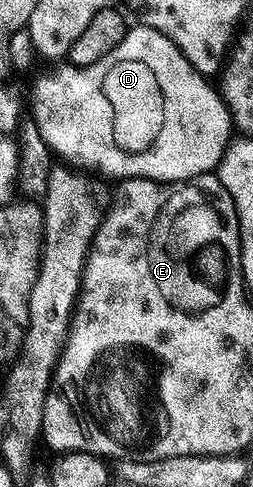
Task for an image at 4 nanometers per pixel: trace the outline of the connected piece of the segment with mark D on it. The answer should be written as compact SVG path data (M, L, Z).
M132 26L122 38L122 42L118 42L118 46L114 46L114 50L110 50L110 54L106 54L106 58L102 58L85 68L77 68L71 62L64 62L61 68L46 73L32 88L32 112L30 112L30 116L31 119L35 120L42 138L48 143L48 151L59 159L61 156L65 160L61 160L65 165L71 166L81 173L97 172L100 176L113 176L113 181L116 182L131 180L134 176L141 176L144 180L159 180L161 182L193 180L195 176L212 174L219 169L220 160L224 157L224 152L234 136L234 125L228 108L224 105L224 99L213 85L212 88L208 85L208 80L209 77L198 71L180 53L180 48L174 46L174 42L170 42L170 38L166 38L153 28Z

